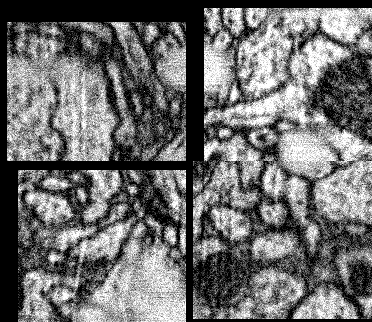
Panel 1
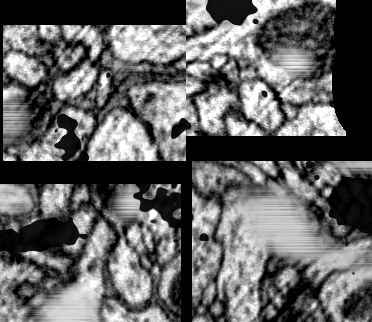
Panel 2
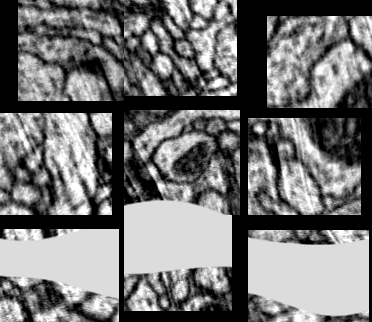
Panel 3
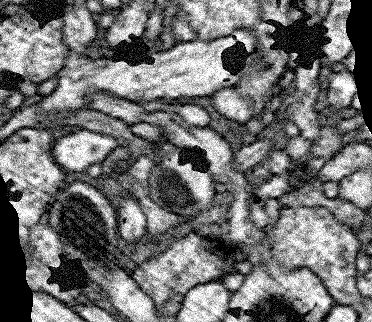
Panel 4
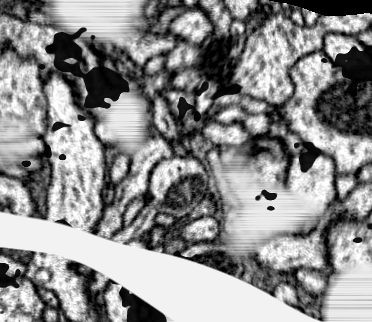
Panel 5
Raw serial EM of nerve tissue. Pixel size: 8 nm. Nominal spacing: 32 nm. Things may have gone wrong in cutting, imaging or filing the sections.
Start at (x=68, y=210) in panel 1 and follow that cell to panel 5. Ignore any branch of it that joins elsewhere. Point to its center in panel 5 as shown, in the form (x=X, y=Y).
(x=8, y=190)

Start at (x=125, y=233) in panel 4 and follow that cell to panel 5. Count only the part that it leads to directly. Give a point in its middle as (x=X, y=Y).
(x=200, y=229)

